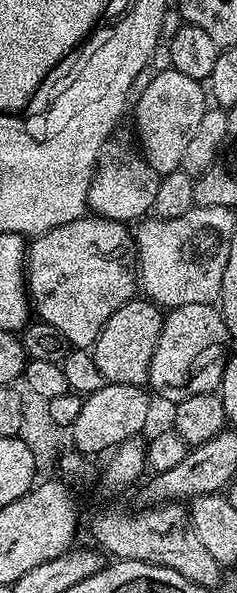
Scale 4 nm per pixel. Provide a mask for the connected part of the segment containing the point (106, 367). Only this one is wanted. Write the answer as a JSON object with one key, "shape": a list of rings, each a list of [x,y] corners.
{"shape":[[[147,299],[126,302],[110,319],[98,335],[90,352],[98,371],[102,371],[105,382],[110,385],[148,385],[150,359],[154,359],[154,347],[158,347],[158,335],[162,331],[164,313],[161,306]]]}

